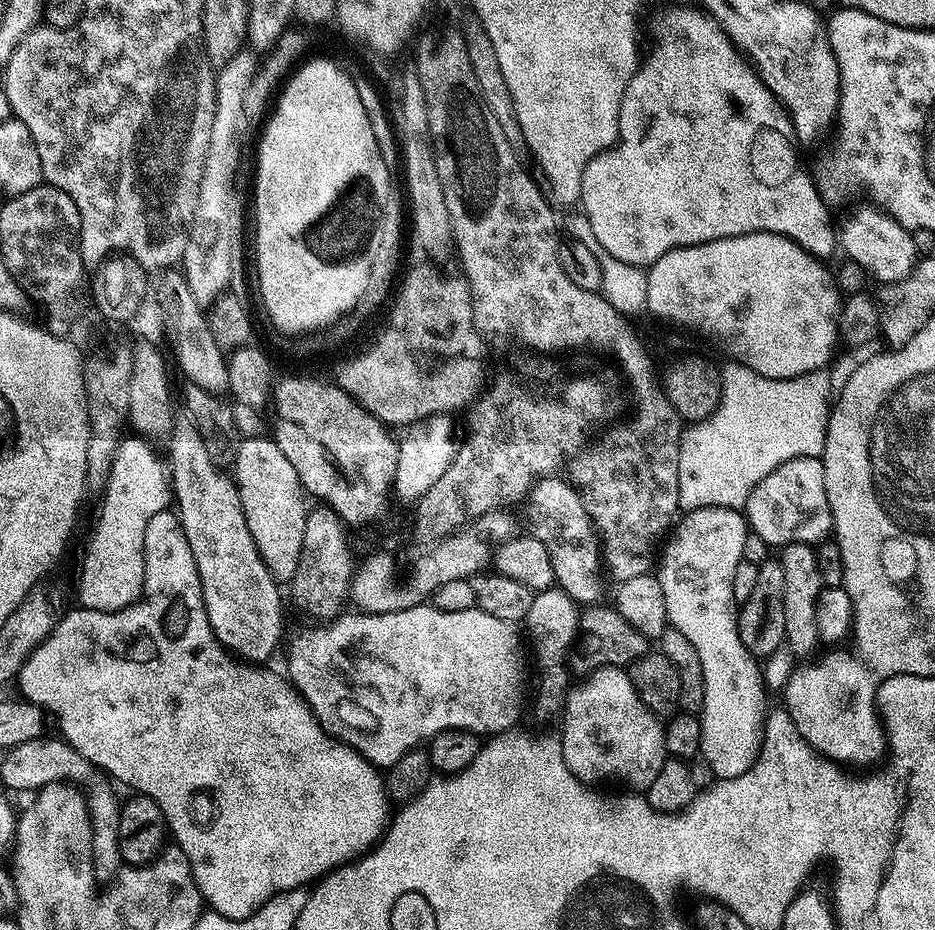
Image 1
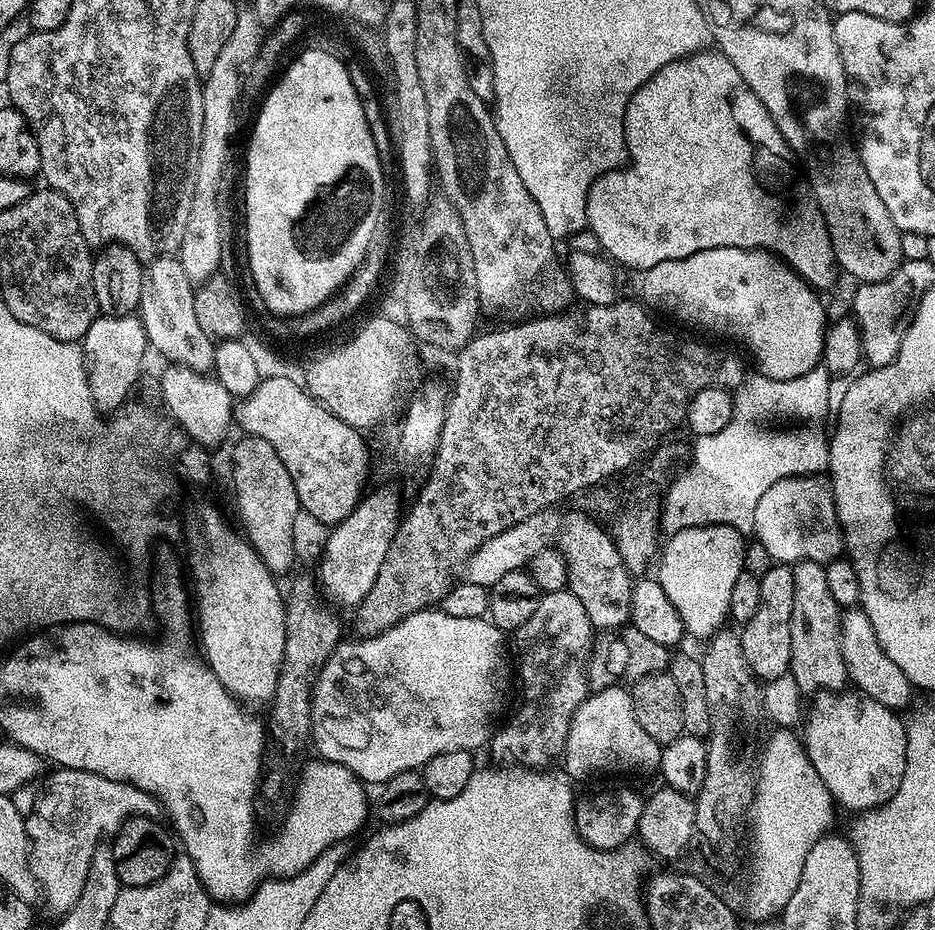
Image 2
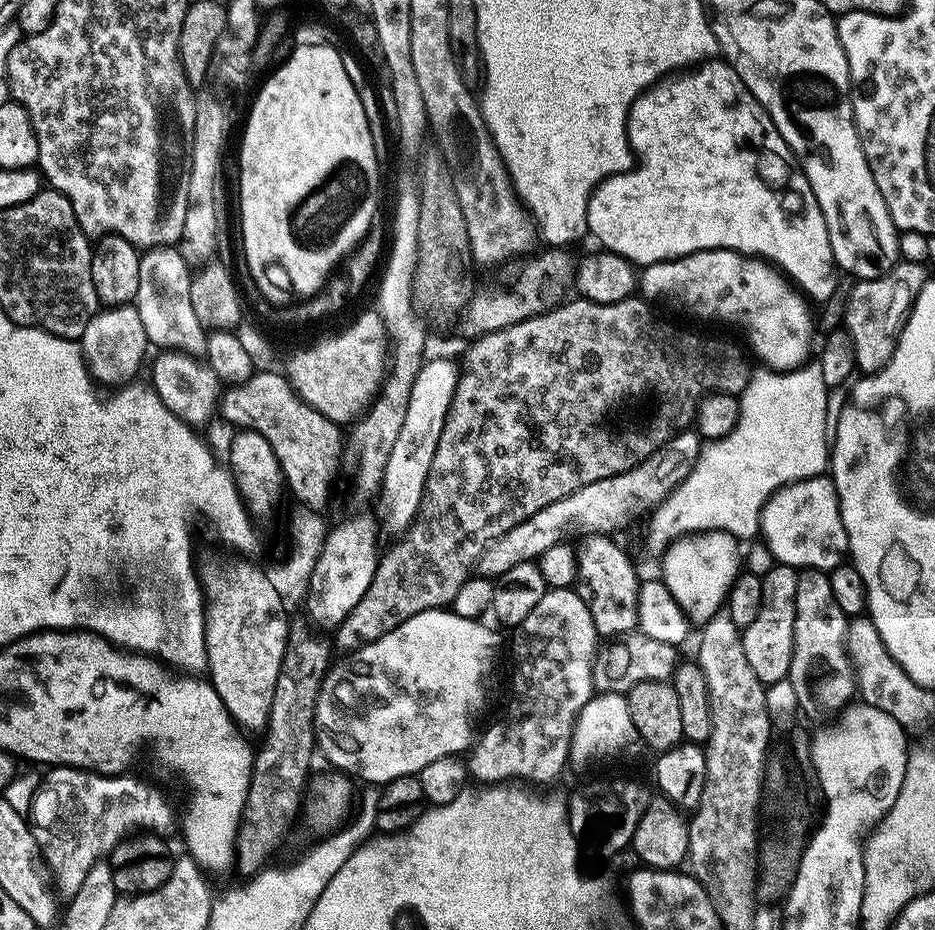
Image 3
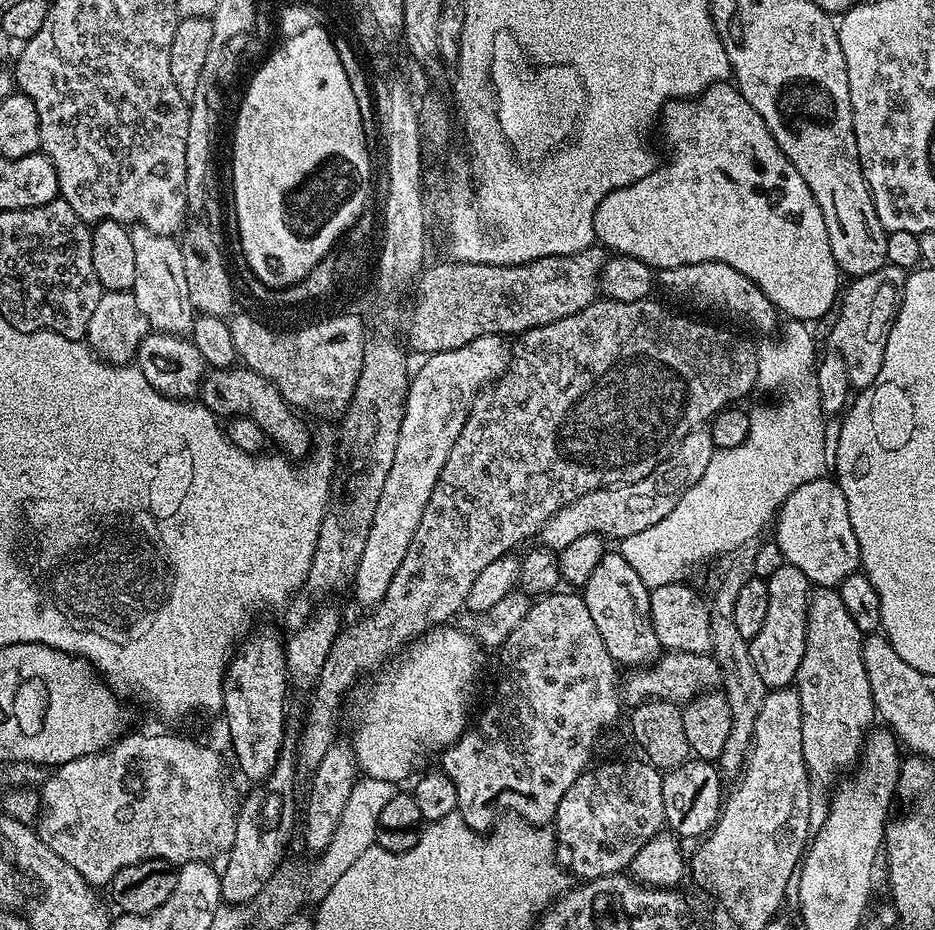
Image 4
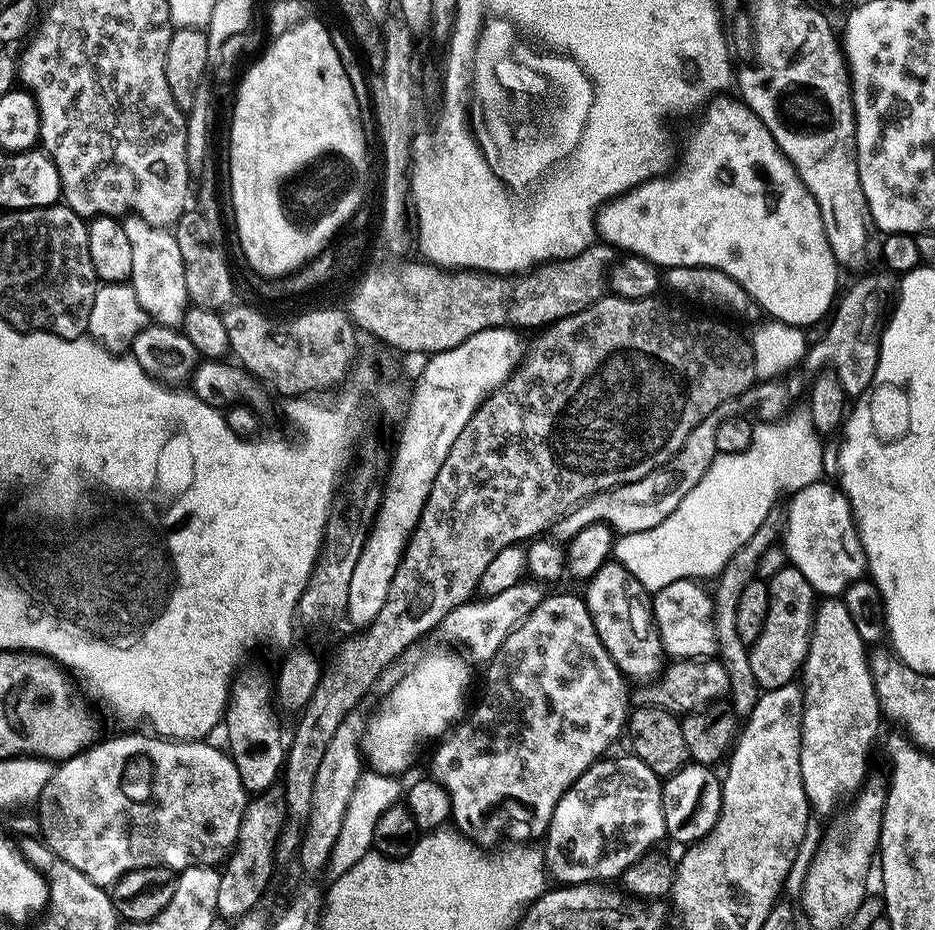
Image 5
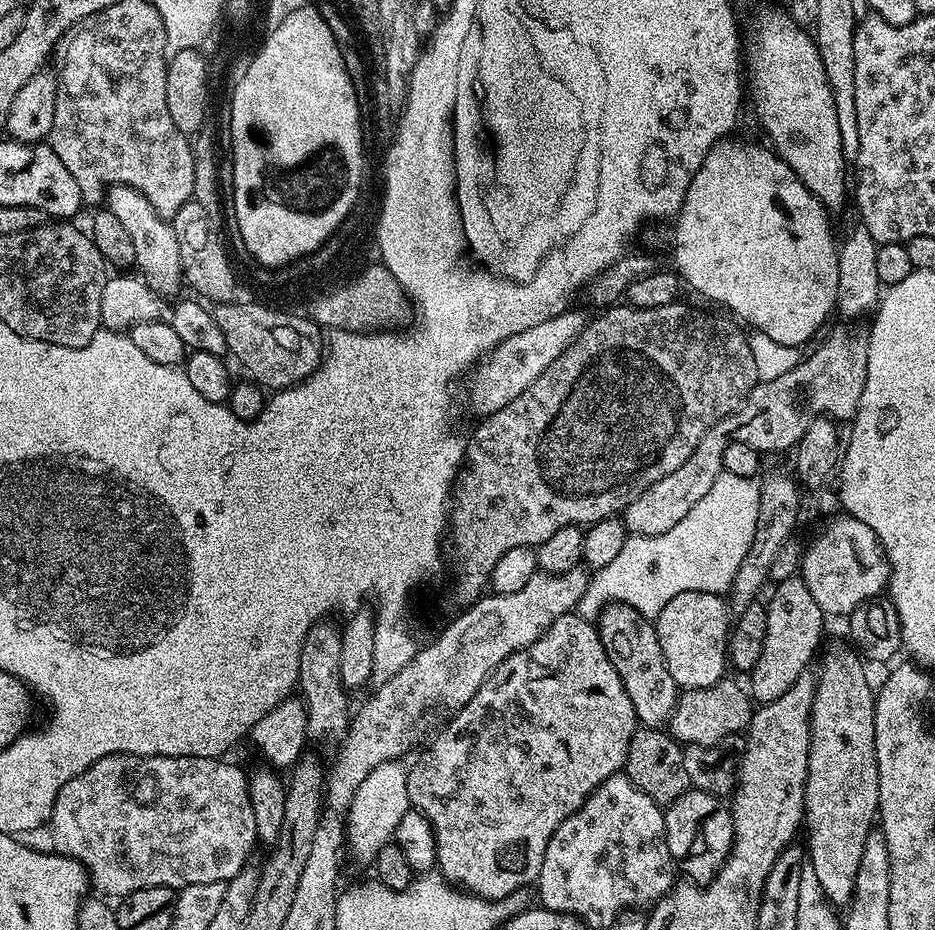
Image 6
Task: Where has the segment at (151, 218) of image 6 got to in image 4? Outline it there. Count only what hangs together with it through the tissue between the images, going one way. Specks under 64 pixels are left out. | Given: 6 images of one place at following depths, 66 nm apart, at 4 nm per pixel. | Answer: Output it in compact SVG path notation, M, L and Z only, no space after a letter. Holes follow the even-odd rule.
M139 226L131 229L134 242L135 273L131 293L138 302L138 310L146 314L149 329L169 332L175 336L191 333L194 309L190 302L190 290L186 290L186 262L182 262L182 250L172 236L154 234Z

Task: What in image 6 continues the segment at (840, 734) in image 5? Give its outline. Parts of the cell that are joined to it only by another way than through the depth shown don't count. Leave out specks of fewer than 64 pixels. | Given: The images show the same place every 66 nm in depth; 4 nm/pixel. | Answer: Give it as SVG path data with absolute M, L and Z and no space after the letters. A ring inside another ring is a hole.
M832 644L829 648L827 645L818 660L820 672L815 673L816 693L812 703L812 737L804 787L806 832L808 828L806 860L814 866L814 874L818 874L818 886L822 886L824 897L833 906L851 905L854 882L858 874L858 862L862 862L862 846L866 846L868 833L873 831L874 819L880 807L878 762L874 750L876 697L874 688L868 685L868 676L864 673L865 661L858 655L855 647L845 644Z

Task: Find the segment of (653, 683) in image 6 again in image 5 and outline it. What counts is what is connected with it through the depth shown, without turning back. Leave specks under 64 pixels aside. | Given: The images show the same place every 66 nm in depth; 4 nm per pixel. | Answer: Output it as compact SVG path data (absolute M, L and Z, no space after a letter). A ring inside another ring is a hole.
M609 562L602 570L598 570L598 574L594 574L591 580L587 581L586 588L588 592L583 593L584 604L590 610L590 618L594 622L594 630L598 630L598 638L602 646L606 646L606 654L610 654L618 670L629 681L652 679L655 681L665 671L666 653L652 619L649 601L643 600L643 596L646 596L645 589L641 588L639 582L615 562Z

